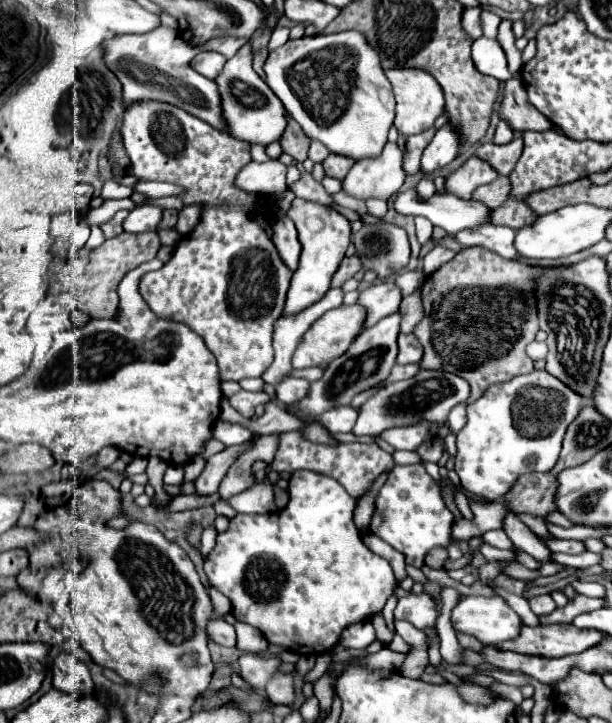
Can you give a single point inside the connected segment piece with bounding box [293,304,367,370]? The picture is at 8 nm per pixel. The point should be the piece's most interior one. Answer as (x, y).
(332, 334)

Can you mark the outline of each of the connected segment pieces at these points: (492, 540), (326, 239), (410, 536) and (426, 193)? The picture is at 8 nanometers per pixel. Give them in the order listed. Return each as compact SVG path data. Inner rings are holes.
M491 530L489 534L483 536L483 540L489 542L491 546L495 546L495 548L505 548L505 550L511 550L513 548L511 540L507 538L507 534L503 534L503 530Z
M295 198L287 216L297 226L303 252L301 252L299 268L291 278L291 288L287 292L287 304L285 304L283 314L297 314L299 310L317 302L329 290L331 276L335 274L339 262L345 256L345 250L351 244L351 226L349 226L347 218L343 214L339 214L337 210L323 206L323 204L317 204L317 202L301 200L301 198Z
M423 464L413 466L395 466L389 474L389 480L377 494L375 516L371 520L371 532L389 542L395 550L405 556L405 562L421 568L425 554L435 548L447 548L451 540L453 514L443 504L437 482L425 472Z
M423 176L421 178L421 182L417 184L417 192L419 192L421 198L429 198L429 196L435 194L435 184L433 184L431 176Z

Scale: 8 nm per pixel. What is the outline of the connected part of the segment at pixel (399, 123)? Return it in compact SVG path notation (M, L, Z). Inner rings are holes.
M397 68L397 70L387 70L385 74L393 84L393 92L397 100L395 128L405 136L431 128L437 116L444 112L445 106L444 94L437 80L427 70L419 70L419 68Z

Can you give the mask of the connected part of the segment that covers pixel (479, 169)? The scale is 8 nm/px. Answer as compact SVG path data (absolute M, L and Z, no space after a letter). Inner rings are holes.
M469 158L463 162L463 166L459 166L445 178L445 190L463 200L471 200L471 194L477 186L493 182L493 178L497 176L499 174L491 166L485 166L485 162L481 162L479 158Z

